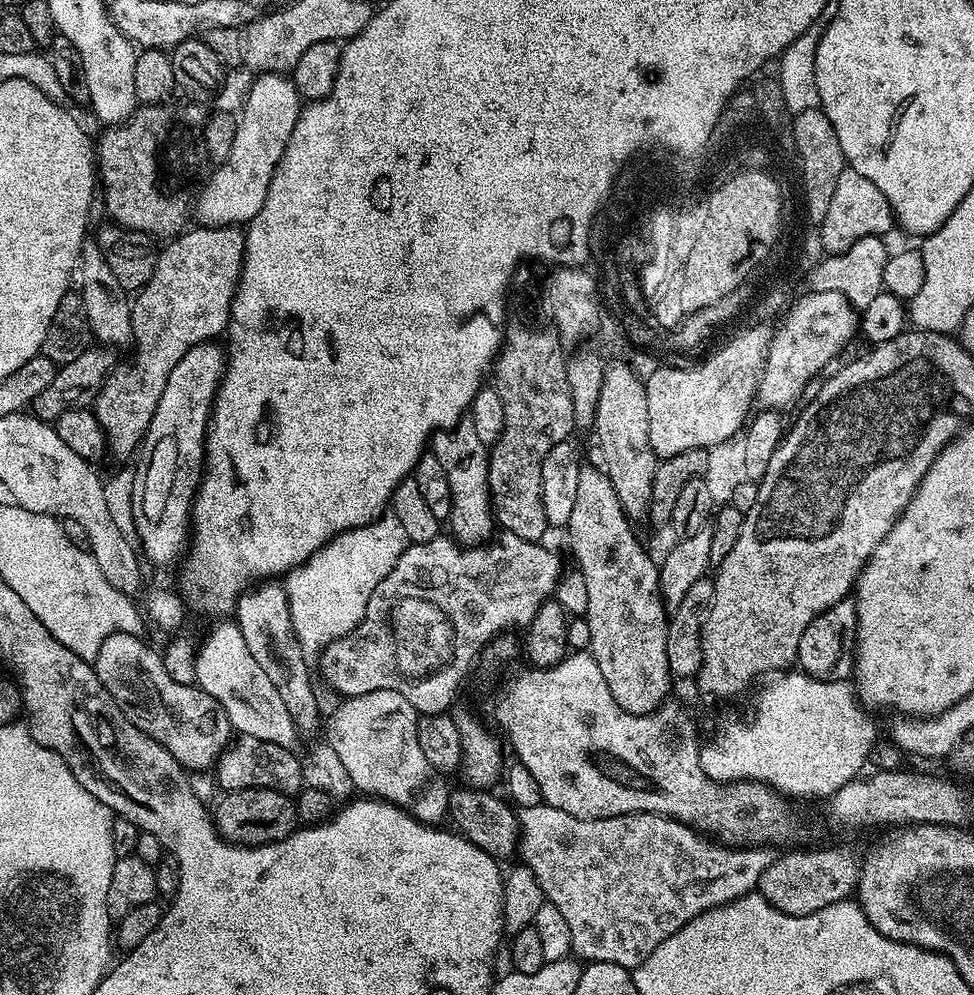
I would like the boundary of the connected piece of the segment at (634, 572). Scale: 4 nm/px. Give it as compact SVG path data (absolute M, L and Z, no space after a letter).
M581 467L574 510L564 530L568 535L570 550L574 553L576 564L580 568L578 577L587 591L584 623L588 632L588 651L602 671L602 678L605 678L614 702L627 713L647 716L667 701L670 684L674 682L669 670L669 658L666 656L668 610L659 594L659 565L644 550L628 524L632 525L624 509L620 507L618 494L615 493L607 474L599 467Z

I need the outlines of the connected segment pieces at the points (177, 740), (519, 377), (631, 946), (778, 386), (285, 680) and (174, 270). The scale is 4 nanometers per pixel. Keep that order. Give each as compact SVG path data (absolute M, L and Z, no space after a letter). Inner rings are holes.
M128 630L108 635L94 661L102 686L106 686L122 714L126 714L142 734L166 746L185 770L195 773L203 768L211 769L230 743L234 732L232 725L210 694L197 688L195 683L174 682L164 669L161 653L144 642Z
M517 267L510 284L510 303L506 308L504 339L500 342L500 351L496 353L491 379L498 398L502 400L504 425L502 434L491 445L488 454L488 493L492 499L492 515L495 523L503 531L518 534L518 538L533 542L543 541L550 532L546 512L542 506L542 462L555 444L565 443L574 432L574 408L572 390L568 386L568 366L566 355L560 350L562 339L558 335L553 319L545 305L536 301L532 295L536 288L532 285L532 276L527 267Z
M541 802L536 806L519 809L518 815L520 822L519 855L524 855L523 863L532 872L533 878L536 879L536 885L543 890L545 901L556 906L559 913L562 914L562 918L566 918L566 926L570 926L572 952L584 962L612 962L629 970L646 962L646 958L650 958L650 954L654 954L654 950L661 942L666 942L666 938L670 938L670 934L682 930L682 926L686 926L686 922L690 922L698 914L734 902L745 896L747 892L757 891L762 874L771 866L774 859L771 847L721 844L715 839L709 838L705 833L696 831L690 824L683 824L670 816L659 816L653 812L631 812L625 816L615 816L614 818L583 820L574 818L574 814L566 814L566 810L558 810L554 806Z
M808 290L808 293L805 294L804 297L797 299L795 303L793 303L790 309L787 310L786 315L783 317L784 325L779 329L778 327L772 333L772 341L770 342L770 346L768 347L768 353L766 354L766 358L764 359L764 367L760 374L760 380L756 383L756 400L758 401L759 407L761 409L779 409L784 410L787 404L792 404L796 399L800 396L800 391L803 390L804 387L807 386L808 383L811 382L812 379L815 378L816 375L819 374L820 371L823 370L824 367L827 366L828 363L831 362L832 359L835 358L836 354L843 348L844 343L847 342L848 339L851 338L852 335L857 335L858 332L858 312L857 309L852 307L852 303L850 303L845 296L842 294L838 294L835 292L817 292L815 290Z
M264 582L259 586L249 587L247 590L240 593L239 596L236 597L236 606L234 609L234 622L240 627L242 630L242 638L246 638L246 646L250 646L250 654L254 654L255 660L258 661L258 666L262 666L262 670L266 670L267 676L270 678L270 682L274 685L274 690L278 690L278 694L282 697L282 702L286 706L286 710L290 710L290 718L294 720L296 723L297 733L304 734L304 732L316 732L321 731L322 728L322 716L320 720L320 704L316 701L316 692L312 689L312 678L308 674L308 662L304 658L306 656L305 649L300 647L300 643L298 642L296 635L292 630L292 623L290 622L290 610L288 609L288 593L284 590L283 583L280 582Z
M236 226L195 227L189 227L171 242L165 243L168 245L164 253L161 251L157 255L153 276L132 300L132 344L136 353L129 364L117 363L113 367L96 396L94 411L104 431L107 451L116 456L128 456L131 452L133 455L139 449L150 426L150 418L154 418L154 410L158 410L158 398L162 398L162 390L166 390L166 378L170 378L170 370L178 366L182 354L196 344L211 341L228 327L236 283L240 281L244 265L244 232Z

